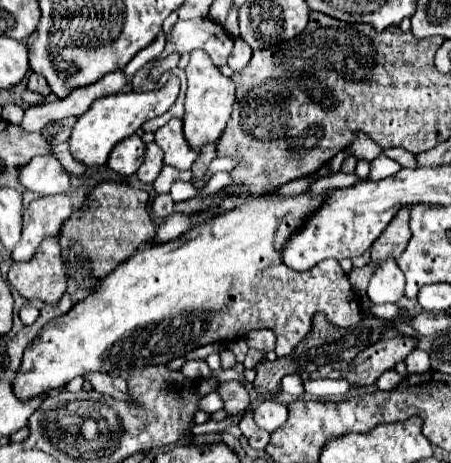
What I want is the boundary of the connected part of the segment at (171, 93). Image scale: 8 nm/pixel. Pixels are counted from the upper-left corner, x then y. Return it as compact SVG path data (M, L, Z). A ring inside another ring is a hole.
M173 74L169 76L165 88L159 88L157 92L119 92L95 100L91 108L75 122L73 134L69 138L71 154L89 168L107 164L113 146L135 134L143 126L143 122L165 114L171 108L171 104L177 100L177 94L179 94L179 78Z

